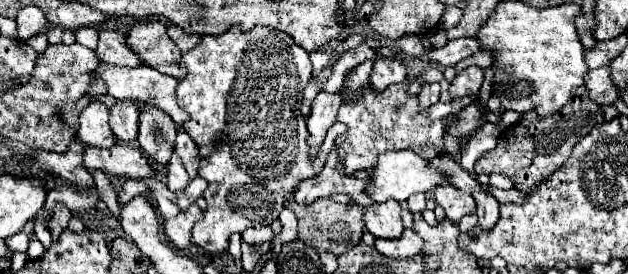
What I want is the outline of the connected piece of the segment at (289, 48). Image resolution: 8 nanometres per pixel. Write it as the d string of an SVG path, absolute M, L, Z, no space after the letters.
M257 26L251 32L231 28L217 36L203 36L195 48L183 54L181 64L187 68L187 76L177 86L177 100L189 114L189 120L181 124L181 130L199 146L199 176L209 184L203 192L207 210L203 220L193 226L191 244L221 254L227 250L231 234L241 234L251 226L265 226L277 220L285 194L293 192L299 180L311 178L315 172L323 170L335 138L345 133L347 128L341 122L333 124L321 144L321 152L317 152L315 160L309 160L309 130L299 108L303 102L303 90L311 80L311 62L309 54L285 32Z

